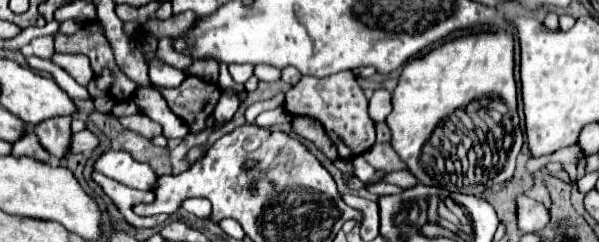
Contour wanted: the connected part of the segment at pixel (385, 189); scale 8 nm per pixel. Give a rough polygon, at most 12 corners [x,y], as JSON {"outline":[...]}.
{"outline":[[385,182],[373,183],[365,188],[376,195],[393,195],[403,191]]}

